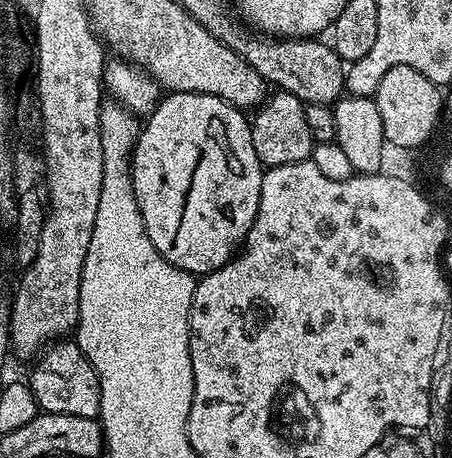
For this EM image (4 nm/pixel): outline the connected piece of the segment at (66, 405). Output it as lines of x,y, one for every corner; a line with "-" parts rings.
57,340
51,343
31,366
30,385
43,413
99,419
100,378
75,340

